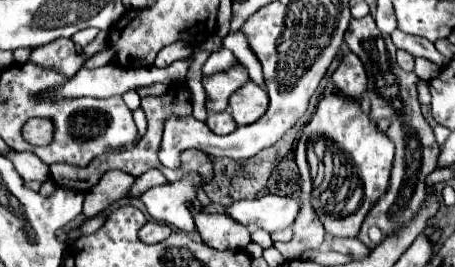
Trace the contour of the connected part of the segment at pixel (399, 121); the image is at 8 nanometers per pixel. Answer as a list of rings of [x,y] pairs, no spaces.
[[[371,16],[351,20],[351,24],[345,32],[345,42],[359,56],[359,60],[363,62],[367,76],[369,76],[369,88],[367,88],[367,94],[371,100],[369,118],[373,120],[373,114],[379,114],[379,118],[391,120],[387,136],[395,144],[395,162],[393,162],[389,192],[385,196],[381,196],[381,200],[377,200],[377,204],[369,212],[369,218],[365,218],[365,224],[361,226],[361,232],[359,232],[361,242],[373,250],[377,246],[377,242],[369,240],[371,226],[377,226],[385,240],[385,238],[393,236],[401,226],[409,224],[421,210],[423,200],[425,200],[425,188],[427,188],[425,176],[429,172],[433,172],[437,166],[439,144],[435,142],[433,128],[427,124],[427,120],[421,114],[421,106],[417,100],[417,88],[415,88],[419,78],[415,76],[415,72],[407,74],[397,66],[397,62],[395,62],[397,48],[393,46],[393,42],[387,34],[383,38],[379,28],[375,26],[375,20]]]

